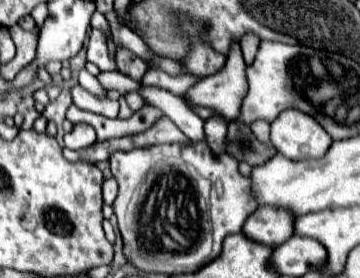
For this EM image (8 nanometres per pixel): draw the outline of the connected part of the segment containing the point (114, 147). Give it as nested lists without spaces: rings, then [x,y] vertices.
[[[108,139],[108,141],[96,141],[84,149],[66,149],[64,147],[64,157],[68,161],[86,161],[86,163],[98,163],[110,159],[112,153],[120,151],[124,145],[124,139]]]

